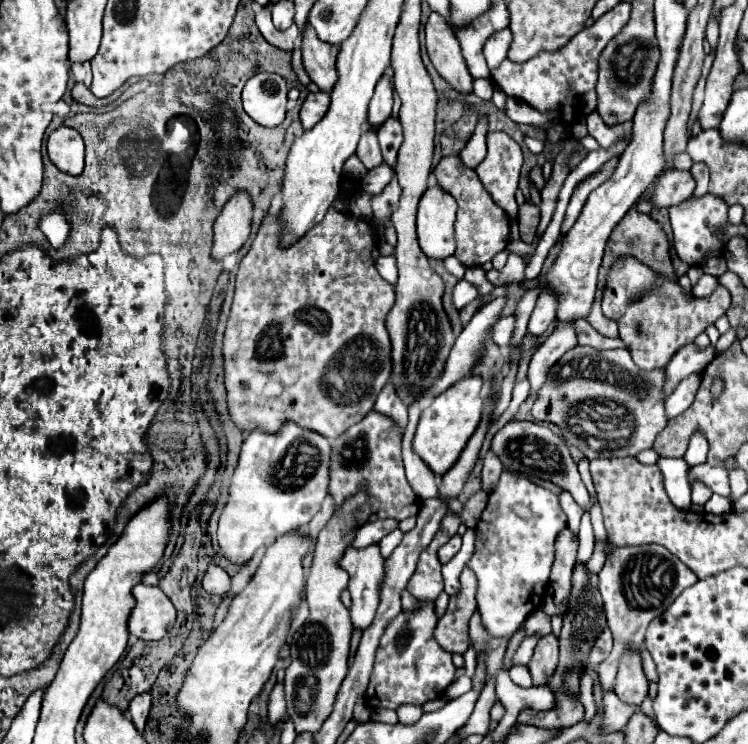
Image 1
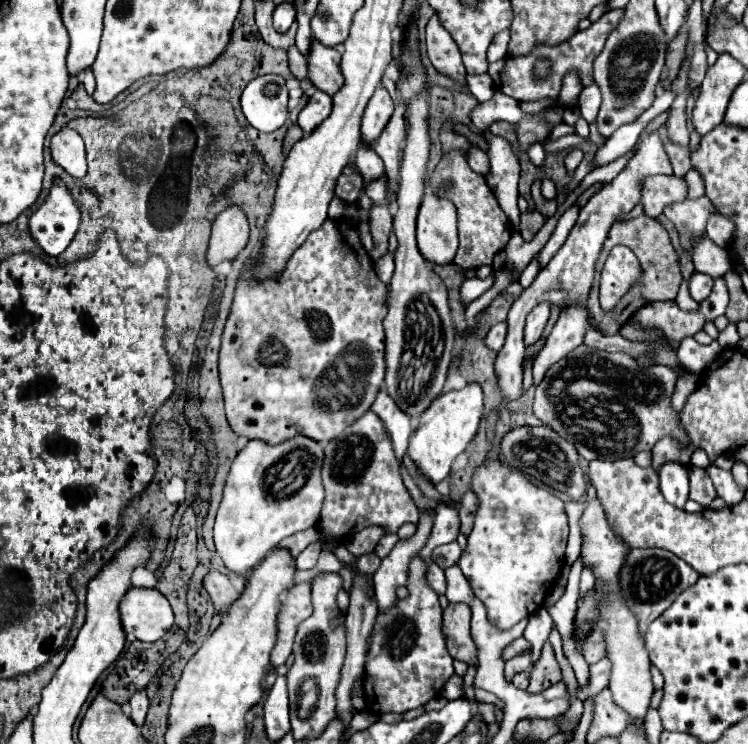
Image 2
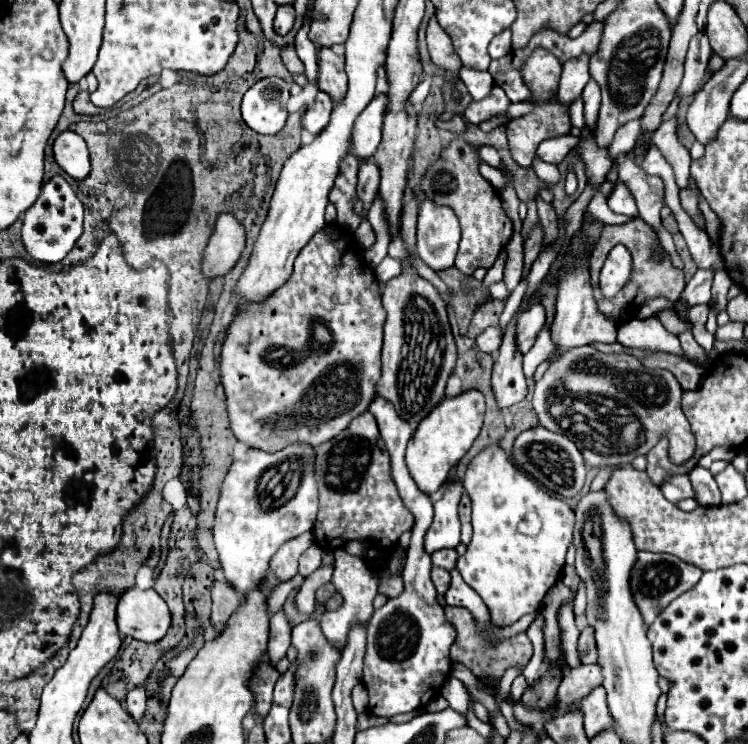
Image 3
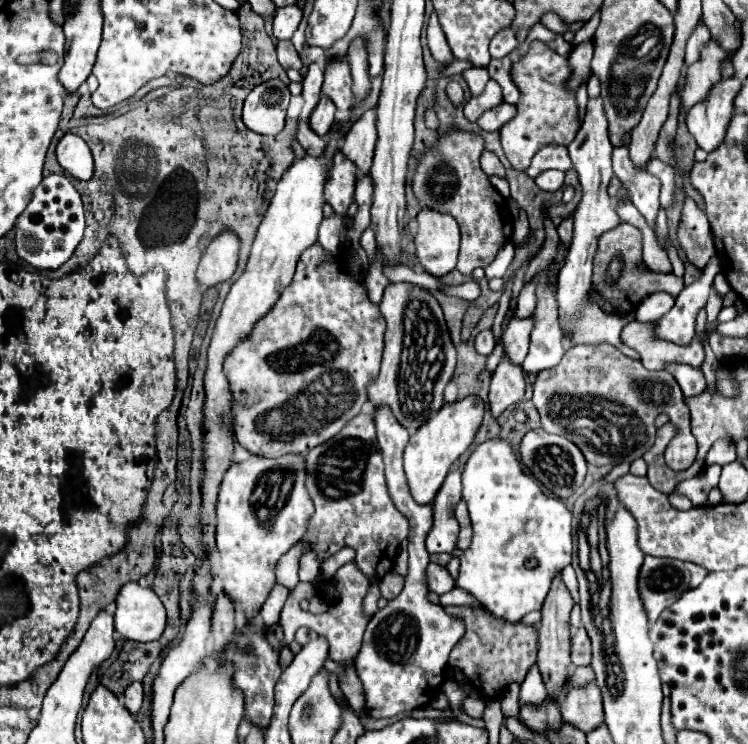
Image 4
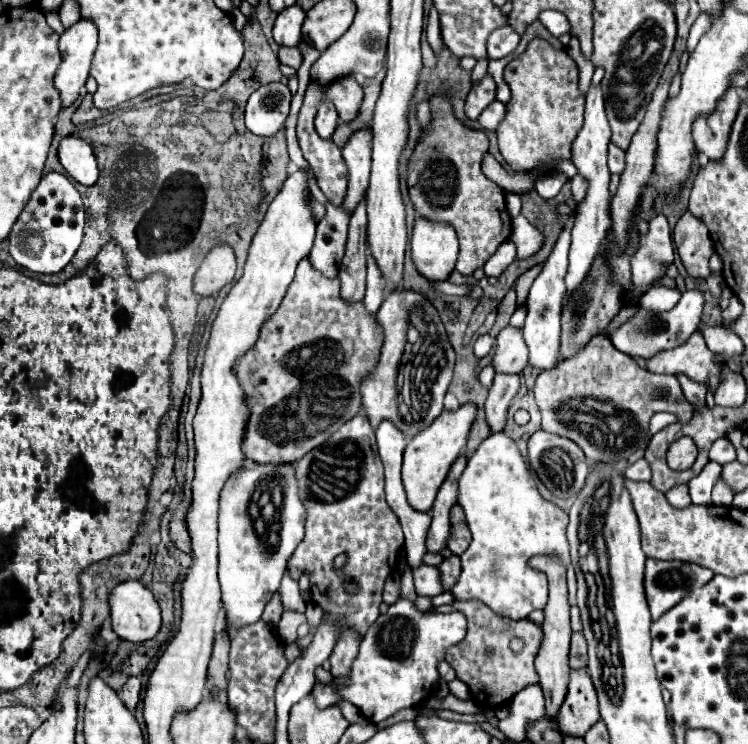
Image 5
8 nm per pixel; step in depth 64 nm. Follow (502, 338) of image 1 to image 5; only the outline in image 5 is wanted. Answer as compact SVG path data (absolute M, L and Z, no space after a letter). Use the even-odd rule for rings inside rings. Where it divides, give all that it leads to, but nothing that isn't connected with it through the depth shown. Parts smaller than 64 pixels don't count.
M488 334L480 336L480 338L476 340L476 344L474 344L474 356L476 356L478 360L486 358L486 356L490 354L490 350L492 350L492 342L494 342L494 340L492 340Z

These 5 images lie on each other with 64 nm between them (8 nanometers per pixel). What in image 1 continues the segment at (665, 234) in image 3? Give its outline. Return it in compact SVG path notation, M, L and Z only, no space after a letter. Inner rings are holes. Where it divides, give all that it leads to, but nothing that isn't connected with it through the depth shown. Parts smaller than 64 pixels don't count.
M668 170L658 176L654 182L654 192L650 194L650 204L654 210L676 206L692 196L692 188L696 182L692 182L692 174L684 170Z

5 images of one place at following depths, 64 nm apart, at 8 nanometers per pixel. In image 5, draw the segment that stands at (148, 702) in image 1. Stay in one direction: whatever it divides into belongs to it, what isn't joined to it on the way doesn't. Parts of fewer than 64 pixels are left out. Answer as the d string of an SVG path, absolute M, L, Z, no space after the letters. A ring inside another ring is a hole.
M136 676L124 684L124 688L120 690L120 698L130 708L130 712L134 712L136 704L140 702L140 680Z

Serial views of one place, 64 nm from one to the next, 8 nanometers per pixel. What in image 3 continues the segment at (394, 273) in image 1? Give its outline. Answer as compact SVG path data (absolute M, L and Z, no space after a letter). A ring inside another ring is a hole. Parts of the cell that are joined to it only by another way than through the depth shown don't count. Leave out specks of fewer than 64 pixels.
M386 256L384 260L376 267L376 278L386 283L390 279L398 276L402 272L402 266L399 261Z

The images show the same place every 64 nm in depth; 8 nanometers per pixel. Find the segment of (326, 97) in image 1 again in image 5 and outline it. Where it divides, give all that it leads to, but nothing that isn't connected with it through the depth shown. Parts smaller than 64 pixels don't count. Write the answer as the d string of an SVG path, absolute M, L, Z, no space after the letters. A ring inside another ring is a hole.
M324 98L320 102L318 114L316 114L316 132L320 134L320 138L326 140L334 134L336 126L338 126L338 112L336 112L334 104L328 98Z

